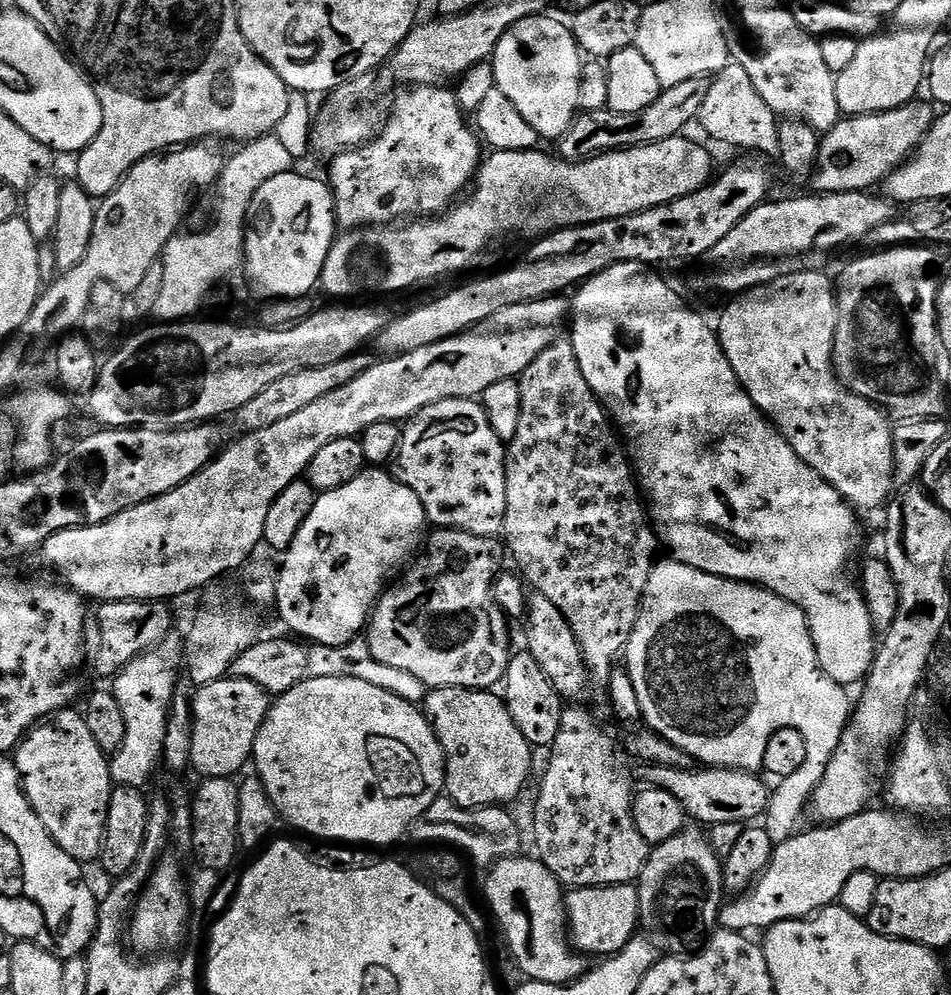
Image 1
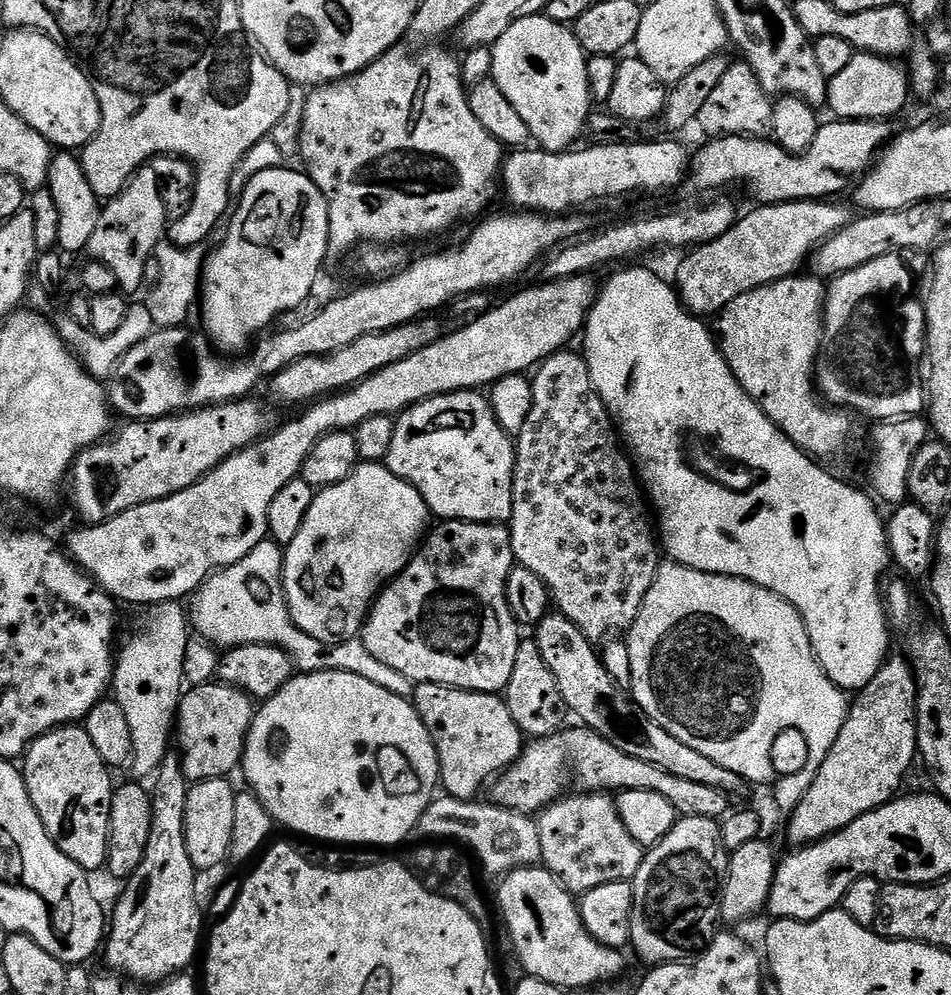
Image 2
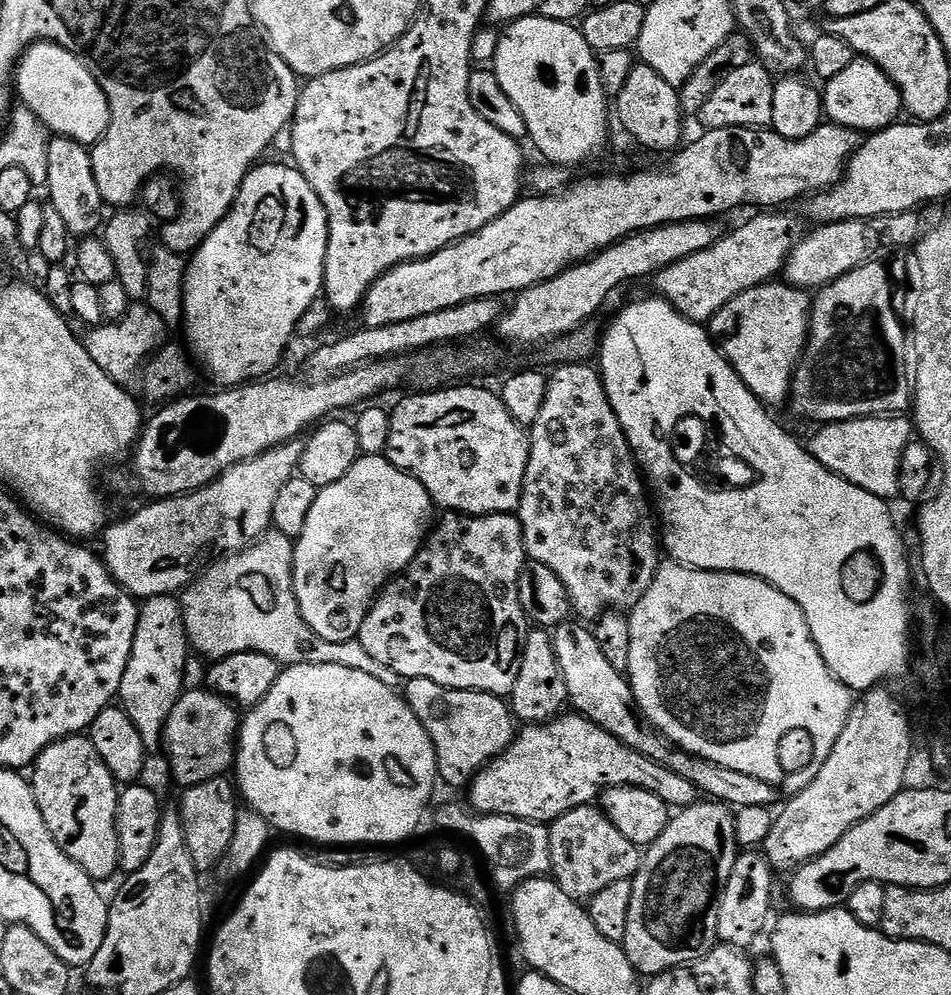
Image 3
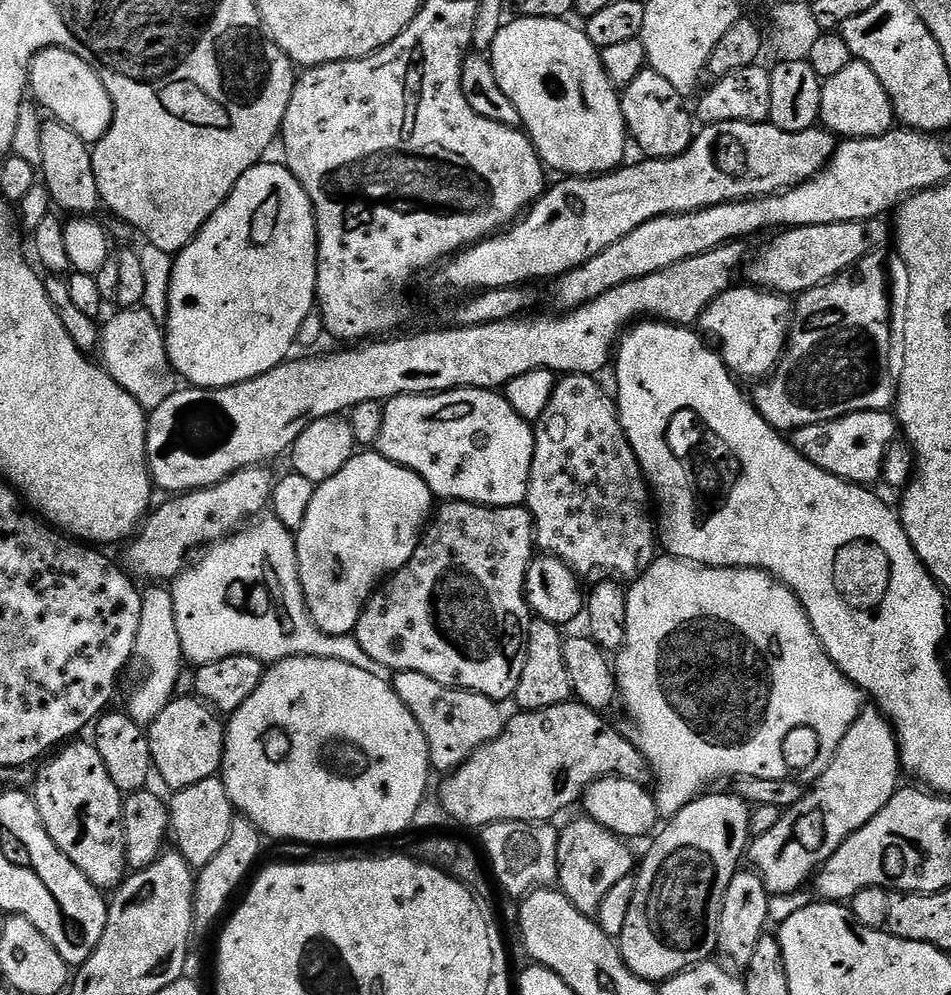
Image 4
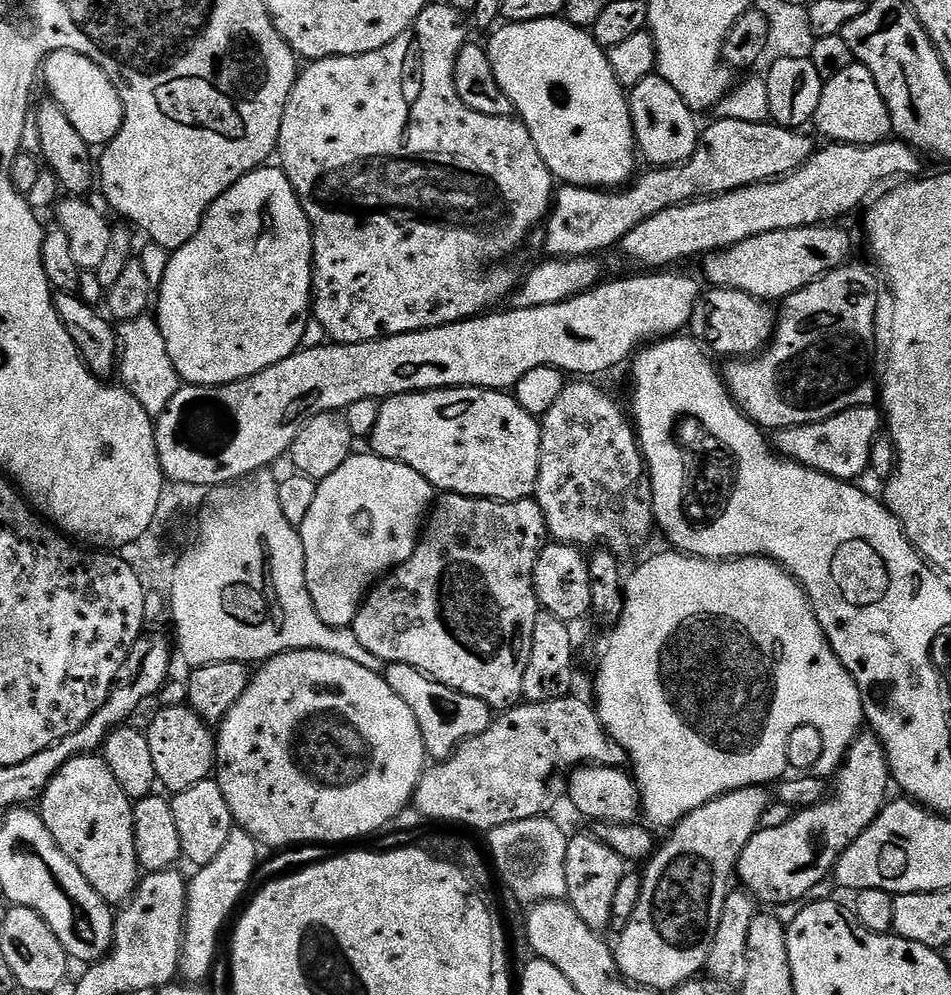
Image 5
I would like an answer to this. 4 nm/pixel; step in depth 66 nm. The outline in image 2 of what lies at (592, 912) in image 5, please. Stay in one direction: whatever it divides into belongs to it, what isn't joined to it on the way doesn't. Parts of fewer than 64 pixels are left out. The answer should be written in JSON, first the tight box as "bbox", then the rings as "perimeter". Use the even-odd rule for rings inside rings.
{"bbox":[538,792,645,894],"perimeter":[[[599,792],[561,795],[538,816],[538,838],[542,842],[543,867],[555,874],[573,894],[583,894],[610,882],[631,882],[644,861],[645,845],[630,838],[611,795]]]}

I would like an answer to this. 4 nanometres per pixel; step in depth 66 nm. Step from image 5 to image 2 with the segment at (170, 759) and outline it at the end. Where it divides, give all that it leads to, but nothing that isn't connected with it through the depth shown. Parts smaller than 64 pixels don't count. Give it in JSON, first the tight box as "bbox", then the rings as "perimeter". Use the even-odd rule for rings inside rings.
{"bbox":[174,682,254,782],"perimeter":[[[209,682],[196,687],[189,687],[180,697],[180,709],[176,711],[174,725],[174,744],[182,762],[182,770],[190,782],[197,780],[222,780],[231,777],[232,771],[241,767],[244,759],[244,743],[252,725],[254,701],[248,693],[229,684]]]}

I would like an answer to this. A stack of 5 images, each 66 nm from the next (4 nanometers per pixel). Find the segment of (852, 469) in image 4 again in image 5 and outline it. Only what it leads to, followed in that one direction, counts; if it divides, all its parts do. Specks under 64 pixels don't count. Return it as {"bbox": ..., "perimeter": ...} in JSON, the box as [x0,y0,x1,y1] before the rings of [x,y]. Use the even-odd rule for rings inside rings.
{"bbox":[774,407,882,482],"perimeter":[[[879,407],[851,408],[850,410],[842,410],[842,414],[834,414],[822,422],[799,424],[793,428],[779,429],[775,433],[776,440],[774,436],[774,448],[785,460],[793,460],[802,466],[813,468],[827,476],[833,476],[835,480],[852,482],[857,479],[855,476],[860,476],[863,472],[869,471],[870,452],[881,432],[882,412]]]}

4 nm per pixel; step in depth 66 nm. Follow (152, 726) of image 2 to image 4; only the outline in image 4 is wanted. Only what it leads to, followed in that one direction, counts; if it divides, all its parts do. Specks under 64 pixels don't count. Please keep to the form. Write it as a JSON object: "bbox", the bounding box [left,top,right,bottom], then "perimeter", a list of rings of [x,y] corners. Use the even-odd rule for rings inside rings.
{"bbox":[126,586,185,726],"perimeter":[[[148,586],[142,592],[142,618],[138,622],[135,659],[144,667],[144,677],[128,696],[126,711],[129,718],[141,726],[147,726],[166,710],[168,703],[176,696],[175,683],[180,669],[185,667],[182,638],[178,638],[178,622],[174,618],[174,598],[164,586]]]}

